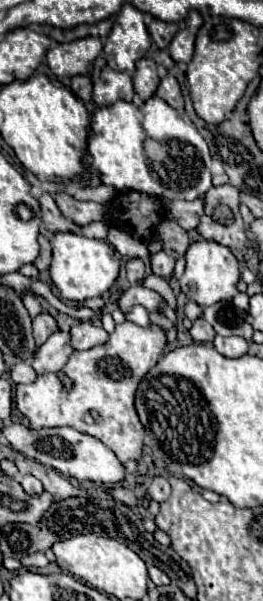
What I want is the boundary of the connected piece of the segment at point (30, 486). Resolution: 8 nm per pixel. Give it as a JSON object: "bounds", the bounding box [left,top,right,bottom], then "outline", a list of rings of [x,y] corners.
{"bounds":[19,474,43,494],"outline":[[[23,474],[19,478],[21,486],[27,490],[27,494],[41,494],[43,492],[43,484],[33,476],[33,474]]]}

